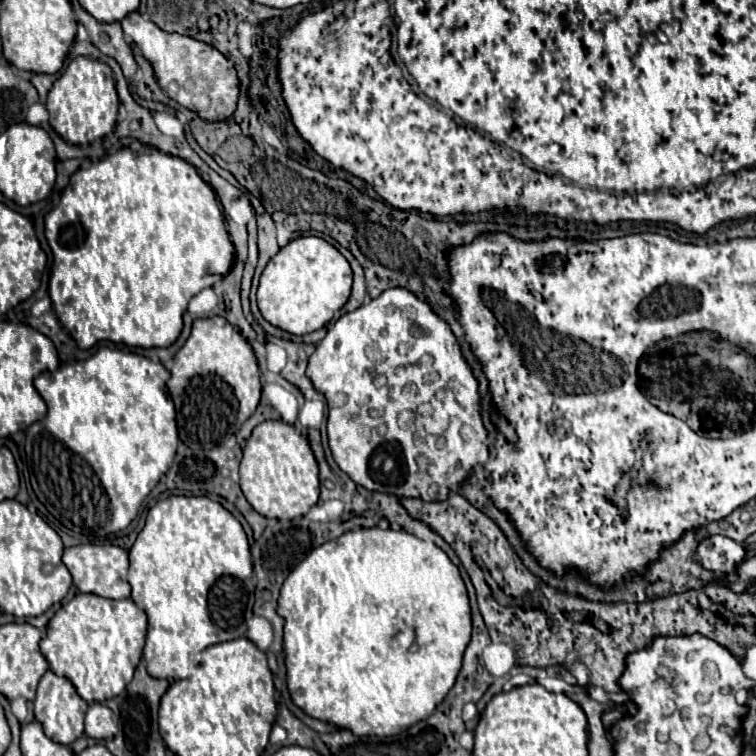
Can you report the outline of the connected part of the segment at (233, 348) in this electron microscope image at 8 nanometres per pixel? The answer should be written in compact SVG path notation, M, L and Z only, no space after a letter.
M221 316L197 318L191 328L191 336L175 354L175 366L171 368L171 378L167 380L169 394L175 402L177 410L177 428L179 438L189 448L209 450L223 442L227 434L235 434L241 424L255 412L261 398L261 372L257 364L257 356L251 344Z

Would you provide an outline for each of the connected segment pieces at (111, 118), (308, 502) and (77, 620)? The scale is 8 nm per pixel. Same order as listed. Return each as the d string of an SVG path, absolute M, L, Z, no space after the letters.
M77 56L71 60L67 70L53 82L53 88L47 96L47 110L49 110L49 122L51 126L73 144L89 144L97 138L107 136L117 120L117 108L119 108L119 96L115 90L113 70L97 60L91 60L89 56Z
M265 420L253 428L253 434L249 436L243 448L239 474L241 474L241 490L247 502L265 518L305 516L309 508L315 506L319 500L319 468L317 468L315 454L309 446L309 438L297 434L291 424L285 424L281 420Z
M75 594L47 624L41 652L51 670L69 678L85 702L105 702L131 682L141 660L147 634L147 614L131 600L109 600L97 594Z

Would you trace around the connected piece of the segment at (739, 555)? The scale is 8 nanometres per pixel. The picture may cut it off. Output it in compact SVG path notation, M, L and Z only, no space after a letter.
M715 534L699 542L697 556L703 568L713 570L715 574L731 574L735 566L743 562L745 550L735 540Z

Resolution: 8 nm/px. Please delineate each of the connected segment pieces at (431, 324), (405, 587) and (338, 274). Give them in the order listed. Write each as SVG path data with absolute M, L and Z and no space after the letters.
M389 288L381 292L377 298L371 302L359 306L353 312L345 312L333 326L331 332L317 344L315 352L309 356L309 366L307 366L307 376L311 378L313 386L325 394L327 398L327 434L329 434L329 448L339 464L339 468L349 474L351 480L355 480L359 486L383 494L393 494L397 498L419 498L427 502L435 500L447 500L453 488L461 486L487 458L489 458L489 446L487 446L487 430L483 426L481 418L481 394L479 394L479 382L467 364L459 340L453 334L451 326L441 320L431 304L415 296L413 292L407 292L407 288Z
M361 528L355 532L345 532L337 540L329 540L317 546L295 570L285 578L279 596L277 614L285 620L285 664L287 664L287 686L293 702L303 708L309 716L319 718L323 722L335 724L339 728L347 728L357 736L377 734L377 736L393 736L415 722L429 718L435 706L445 698L445 694L455 684L455 678L461 670L463 652L471 640L471 610L465 584L459 576L457 566L449 560L449 556L435 546L431 540L421 540L407 532L381 530L381 528Z
M301 236L281 248L265 266L259 280L257 304L269 324L301 336L323 328L347 304L351 284L351 266L333 244L317 236Z

